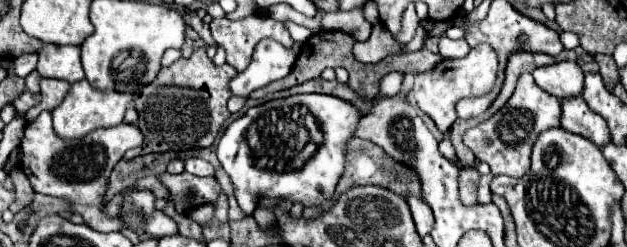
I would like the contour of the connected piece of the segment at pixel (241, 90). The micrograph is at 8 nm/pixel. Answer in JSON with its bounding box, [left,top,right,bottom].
[230,40,302,96]

